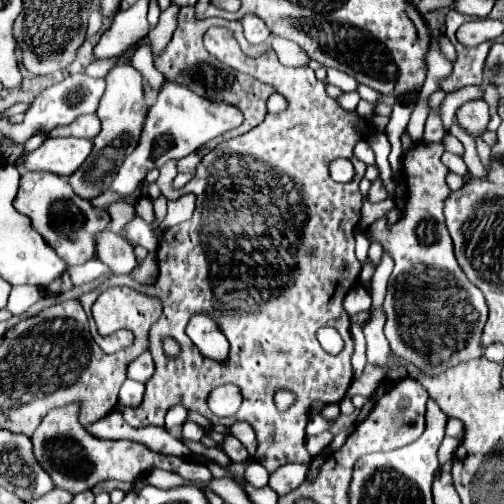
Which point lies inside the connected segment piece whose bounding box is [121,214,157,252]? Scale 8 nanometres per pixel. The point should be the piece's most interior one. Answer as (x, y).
(136, 231)

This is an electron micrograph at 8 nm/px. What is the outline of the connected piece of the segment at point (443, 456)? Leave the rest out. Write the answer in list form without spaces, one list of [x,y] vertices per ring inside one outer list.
[[[445,438],[443,440],[443,444],[441,444],[441,448],[439,448],[439,462],[441,464],[445,464],[445,462],[449,462],[449,460],[453,460],[453,454],[455,454],[455,448],[457,448],[457,442],[447,442],[449,438]]]

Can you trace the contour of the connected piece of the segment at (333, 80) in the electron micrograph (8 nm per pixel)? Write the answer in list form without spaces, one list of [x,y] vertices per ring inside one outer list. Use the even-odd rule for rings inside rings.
[[[327,68],[327,82],[337,86],[341,92],[355,92],[359,86],[359,82],[353,76],[349,76],[341,70],[335,70],[335,68]]]

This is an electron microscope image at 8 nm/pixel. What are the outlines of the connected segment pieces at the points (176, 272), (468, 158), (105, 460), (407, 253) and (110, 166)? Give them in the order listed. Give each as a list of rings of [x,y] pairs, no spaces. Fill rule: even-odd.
[[[211,28],[207,34],[205,34],[205,48],[207,48],[207,52],[209,54],[213,54],[213,56],[217,56],[223,64],[227,64],[227,66],[231,66],[231,68],[235,68],[235,70],[243,70],[243,72],[247,72],[247,74],[251,74],[251,76],[255,76],[259,82],[265,82],[265,84],[271,84],[275,90],[277,90],[277,94],[281,94],[285,100],[287,100],[287,108],[285,108],[285,112],[279,112],[279,114],[267,114],[267,118],[259,124],[259,126],[255,126],[251,132],[247,132],[247,134],[243,134],[243,136],[237,136],[237,138],[231,138],[231,140],[225,140],[225,142],[221,142],[219,146],[215,146],[205,158],[203,158],[203,164],[199,164],[197,166],[197,172],[195,172],[195,176],[181,188],[181,190],[173,190],[171,188],[171,180],[173,178],[167,178],[167,168],[159,168],[159,178],[157,178],[157,186],[159,186],[159,190],[161,190],[161,194],[165,194],[169,200],[177,200],[179,196],[183,196],[183,194],[195,194],[197,196],[197,200],[237,200],[237,194],[241,194],[241,192],[237,192],[237,190],[267,190],[269,192],[269,202],[251,202],[251,206],[249,206],[249,202],[245,204],[245,202],[227,202],[225,206],[221,206],[221,208],[215,208],[215,210],[211,210],[211,212],[205,212],[203,214],[203,220],[199,220],[199,226],[201,226],[201,238],[203,238],[203,242],[207,244],[207,248],[203,248],[203,242],[199,240],[199,234],[193,234],[191,238],[187,238],[187,234],[163,234],[161,236],[161,244],[159,244],[159,252],[157,252],[157,260],[159,260],[159,278],[157,278],[157,282],[155,282],[155,286],[139,286],[137,290],[139,292],[145,292],[147,296],[155,296],[155,298],[159,298],[161,300],[161,306],[163,306],[163,314],[159,316],[159,320],[155,322],[155,326],[151,328],[151,332],[149,332],[149,352],[151,352],[151,356],[153,356],[153,362],[155,362],[155,376],[153,376],[153,380],[151,382],[147,382],[145,384],[145,396],[143,396],[143,402],[139,404],[139,406],[135,406],[135,408],[123,408],[123,406],[117,406],[117,410],[123,414],[123,418],[125,418],[125,422],[127,424],[131,424],[131,426],[135,426],[135,428],[139,428],[139,426],[149,426],[149,424],[155,424],[155,426],[163,426],[163,420],[165,420],[165,414],[167,414],[167,410],[171,408],[171,406],[175,406],[175,404],[183,404],[185,408],[191,408],[191,410],[197,410],[199,414],[203,414],[203,416],[207,416],[211,422],[219,422],[219,424],[223,424],[223,426],[231,426],[231,424],[235,424],[235,422],[239,422],[239,420],[245,420],[245,422],[249,422],[251,426],[253,426],[253,430],[255,430],[255,434],[257,434],[257,454],[255,454],[255,460],[261,464],[261,466],[265,466],[265,470],[267,472],[275,472],[275,468],[281,468],[281,466],[285,466],[285,464],[311,464],[313,462],[313,456],[307,452],[307,448],[305,448],[305,426],[307,426],[307,422],[309,422],[309,406],[311,406],[311,402],[313,400],[321,400],[321,402],[325,402],[325,404],[331,404],[331,402],[339,402],[343,396],[345,396],[345,392],[347,392],[347,388],[349,388],[349,384],[351,384],[351,380],[353,380],[353,370],[351,370],[351,352],[353,352],[353,340],[351,340],[351,334],[349,334],[349,314],[343,310],[343,298],[345,298],[345,294],[357,284],[357,278],[359,278],[359,262],[357,262],[357,258],[355,258],[355,240],[353,240],[353,226],[357,224],[357,218],[359,218],[359,210],[361,210],[361,204],[363,204],[363,196],[361,196],[361,192],[359,192],[359,182],[363,180],[363,176],[365,176],[365,170],[367,170],[367,164],[363,164],[363,162],[359,162],[357,158],[353,158],[353,146],[355,146],[355,142],[357,140],[361,140],[363,138],[363,134],[359,132],[359,130],[355,130],[355,120],[357,120],[357,114],[355,112],[345,112],[343,108],[339,108],[339,104],[333,100],[333,98],[329,98],[327,96],[327,92],[325,92],[325,84],[323,82],[319,82],[317,78],[315,78],[315,74],[313,74],[313,70],[309,68],[309,66],[301,66],[301,68],[289,68],[289,66],[283,66],[279,60],[277,60],[277,54],[273,52],[273,50],[267,50],[267,52],[263,52],[261,56],[257,56],[257,58],[249,58],[249,56],[245,56],[241,50],[239,50],[239,46],[237,46],[237,42],[233,40],[233,36],[225,30],[225,28]],[[335,158],[349,158],[349,160],[353,160],[353,166],[355,166],[355,178],[353,178],[353,182],[349,182],[349,184],[337,184],[337,182],[333,182],[331,180],[331,176],[329,176],[329,162],[331,160],[335,160]],[[271,190],[285,190],[287,193],[288,202],[275,202],[275,192],[271,192]],[[301,201],[301,204],[307,204],[307,216],[305,216],[305,210],[301,210],[301,206],[297,204]],[[300,247],[305,247],[305,252],[301,252]],[[307,247],[315,248],[315,256],[307,256],[305,252],[307,252]],[[211,258],[219,258],[219,264],[223,264],[223,268],[215,268],[215,264],[211,264]],[[227,268],[239,268],[241,272],[243,272],[243,280],[227,280]],[[243,282],[251,282],[251,286],[259,286],[259,296],[251,296],[251,308],[247,308],[247,300],[243,300]],[[195,312],[207,312],[215,322],[219,322],[217,326],[221,328],[221,332],[227,336],[227,340],[229,340],[229,356],[227,356],[227,360],[225,362],[217,362],[217,360],[211,360],[211,358],[205,358],[199,350],[197,350],[197,346],[189,340],[189,336],[185,334],[185,326],[187,326],[187,322],[189,322],[189,318],[195,314]],[[321,326],[333,326],[333,328],[337,328],[337,332],[343,336],[343,340],[345,340],[345,348],[343,348],[343,352],[341,354],[337,354],[337,356],[331,356],[331,354],[327,354],[321,346],[319,346],[319,342],[317,342],[317,338],[315,338],[315,332],[321,328]],[[163,336],[173,336],[175,340],[179,340],[181,342],[181,346],[183,346],[183,352],[181,352],[181,356],[177,356],[177,358],[169,358],[169,356],[165,356],[163,354],[163,348],[161,348],[161,338]],[[221,384],[235,384],[235,386],[239,386],[241,388],[241,392],[243,392],[243,404],[241,404],[241,410],[237,412],[237,414],[233,414],[233,416],[229,416],[229,418],[219,418],[219,416],[215,416],[215,414],[211,414],[211,410],[209,410],[209,406],[207,406],[207,396],[211,394],[211,390],[213,388],[217,388],[217,386],[221,386]],[[277,390],[291,390],[293,394],[295,394],[295,402],[289,406],[289,410],[285,410],[285,412],[279,412],[277,410],[277,406],[275,406],[275,394],[277,394]]]
[[[453,120],[453,124],[451,124],[449,132],[451,132],[453,136],[457,136],[459,142],[465,146],[463,160],[465,160],[465,164],[467,164],[469,173],[474,178],[484,178],[487,175],[487,171],[485,166],[481,164],[479,156],[477,156],[477,150],[475,150],[475,138],[473,138],[473,136],[467,136],[467,132],[463,132],[463,128],[459,128],[459,124],[455,124],[455,120]]]
[[[72,403],[63,408],[49,410],[43,422],[39,424],[39,428],[35,430],[35,434],[31,436],[33,452],[39,464],[51,474],[57,488],[79,494],[111,478],[133,482],[143,472],[147,472],[147,468],[153,468],[159,464],[157,456],[143,444],[137,444],[131,440],[101,440],[91,436],[79,424],[79,408],[78,404]]]
[[[415,144],[401,160],[407,180],[407,202],[401,218],[389,224],[383,216],[365,230],[367,240],[379,242],[395,264],[383,304],[387,312],[385,336],[391,350],[427,374],[441,374],[469,358],[481,358],[481,332],[487,322],[485,298],[461,272],[445,228],[443,202],[451,190],[445,182],[449,170],[443,166],[441,154],[441,144]]]
[[[147,38],[139,40],[131,48],[127,48],[123,54],[119,54],[115,66],[105,76],[107,88],[97,108],[97,116],[101,120],[101,132],[93,138],[93,152],[89,154],[89,158],[71,176],[71,188],[75,194],[93,194],[93,198],[103,194],[111,186],[111,180],[117,176],[125,156],[131,154],[135,150],[135,144],[139,142],[143,120],[147,116],[147,104],[143,96],[143,76],[139,70],[131,66],[131,56],[143,44],[149,44]]]

